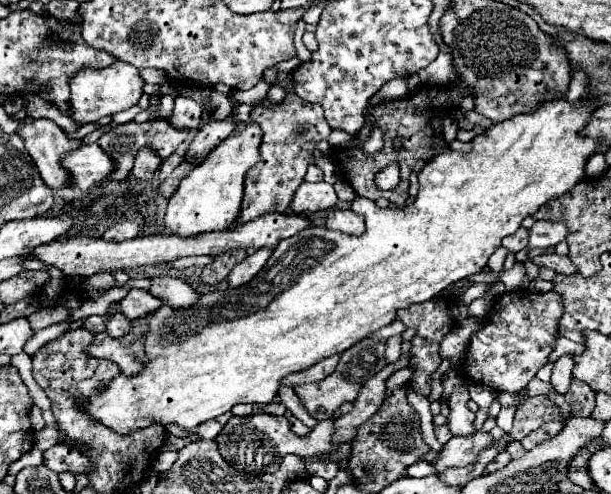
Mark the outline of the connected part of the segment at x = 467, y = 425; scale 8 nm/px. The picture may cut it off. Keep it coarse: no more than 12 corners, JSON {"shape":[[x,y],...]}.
{"shape":[[466,386],[448,400],[452,436],[472,436],[474,412],[468,410]]}

